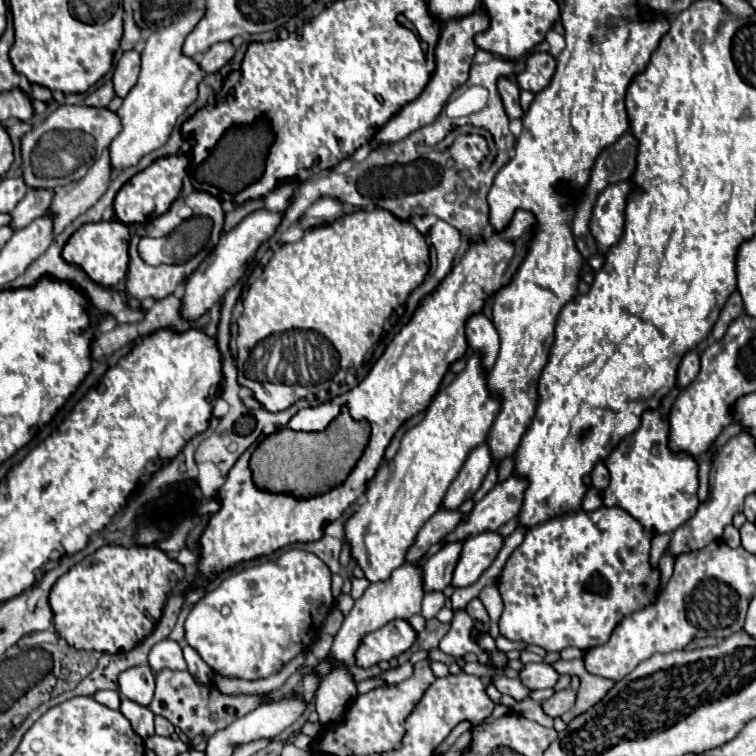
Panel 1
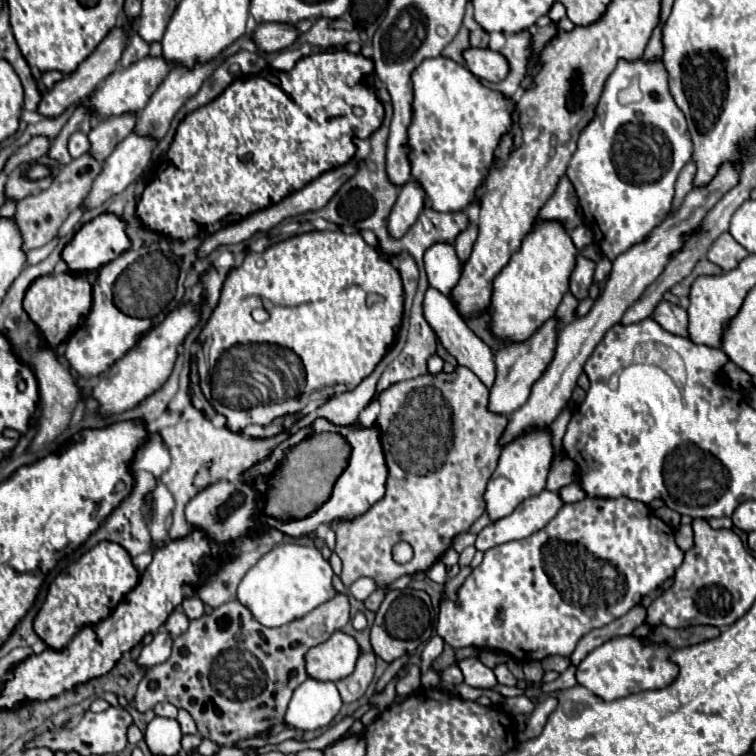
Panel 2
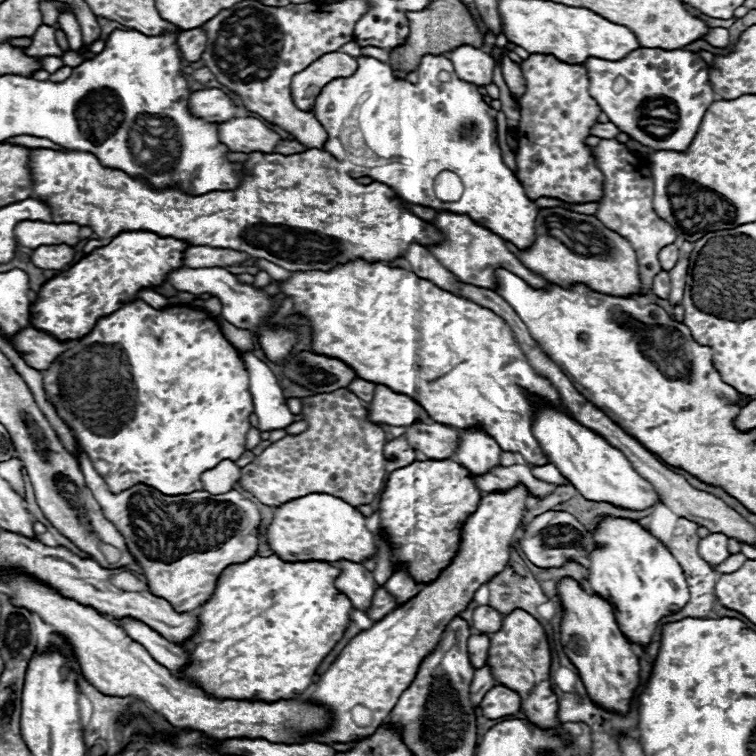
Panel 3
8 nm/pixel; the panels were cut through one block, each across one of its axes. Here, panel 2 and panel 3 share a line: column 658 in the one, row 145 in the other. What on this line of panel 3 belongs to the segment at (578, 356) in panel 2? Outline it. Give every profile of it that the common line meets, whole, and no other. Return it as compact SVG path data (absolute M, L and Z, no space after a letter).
M232 118L218 124L218 138L230 152L272 152L282 140L258 118Z

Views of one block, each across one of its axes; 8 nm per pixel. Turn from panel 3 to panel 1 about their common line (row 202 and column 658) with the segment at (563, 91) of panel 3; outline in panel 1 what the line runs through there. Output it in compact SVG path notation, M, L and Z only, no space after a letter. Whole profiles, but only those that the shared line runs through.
M600 508L600 510L594 510L594 512L578 512L578 514L564 514L564 516L556 516L556 518L552 518L552 520L548 520L548 522L544 522L544 524L540 524L540 526L534 526L532 530L528 530L526 532L526 536L524 536L524 542L516 548L516 552L508 558L508 562L506 562L506 566L504 566L504 572L502 572L502 576L500 576L500 580L498 580L498 588L500 588L500 594L502 594L502 600L504 600L504 612L502 612L502 618L500 618L500 632L506 636L506 638L510 638L510 640L522 640L522 642L526 642L526 644L536 644L536 646L540 646L540 648L544 648L546 652L560 652L560 650L564 650L564 648L568 648L568 646L576 646L576 648L580 648L580 650L590 650L590 648L594 648L594 646L600 646L600 644L606 644L608 642L608 638L610 638L610 634L612 634L612 630L616 628L616 624L624 618L624 616L628 616L628 614L632 614L632 612L636 612L636 610L640 610L640 608L644 608L644 606L648 606L650 602L654 602L656 598L654 598L654 592L656 592L656 588L658 588L658 582L660 582L660 570L654 570L654 568L650 568L650 562L648 562L648 554L650 554L650 540L652 540L652 536L654 536L654 532L652 530L644 530L626 510L622 510L622 508Z

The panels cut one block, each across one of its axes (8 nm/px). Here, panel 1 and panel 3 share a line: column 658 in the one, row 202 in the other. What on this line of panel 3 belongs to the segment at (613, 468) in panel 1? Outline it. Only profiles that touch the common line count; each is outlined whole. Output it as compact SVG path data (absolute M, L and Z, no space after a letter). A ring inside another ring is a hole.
M444 54L422 56L416 68L416 84L396 78L392 68L376 58L360 56L358 64L360 68L350 78L332 80L316 98L314 116L328 132L324 150L330 152L338 162L352 162L348 158L350 148L356 150L356 146L366 144L358 120L360 112L406 112L406 116L410 116L410 136L418 136L418 152L414 152L410 160L400 158L405 160L404 164L395 162L398 156L382 158L384 162L380 166L362 166L353 162L348 174L352 178L370 176L372 180L390 186L396 196L406 202L430 206L434 210L448 210L454 214L468 214L476 224L490 228L494 234L516 244L518 248L528 248L536 236L534 222L538 216L538 206L526 196L524 186L502 160L496 130L498 112L484 102L478 86L460 80L452 62ZM440 72L448 72L450 80L442 82ZM442 170L452 170L460 176L464 184L464 196L460 202L442 202L436 198L434 180Z

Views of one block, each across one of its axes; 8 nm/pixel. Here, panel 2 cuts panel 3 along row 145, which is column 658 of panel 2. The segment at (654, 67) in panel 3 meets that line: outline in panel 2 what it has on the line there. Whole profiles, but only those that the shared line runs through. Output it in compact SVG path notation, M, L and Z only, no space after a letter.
M614 636L606 640L602 646L594 648L576 668L576 680L594 696L602 698L604 702L624 698L644 690L662 690L676 682L678 666L670 660L672 646L670 644L644 644L640 638L628 636Z

